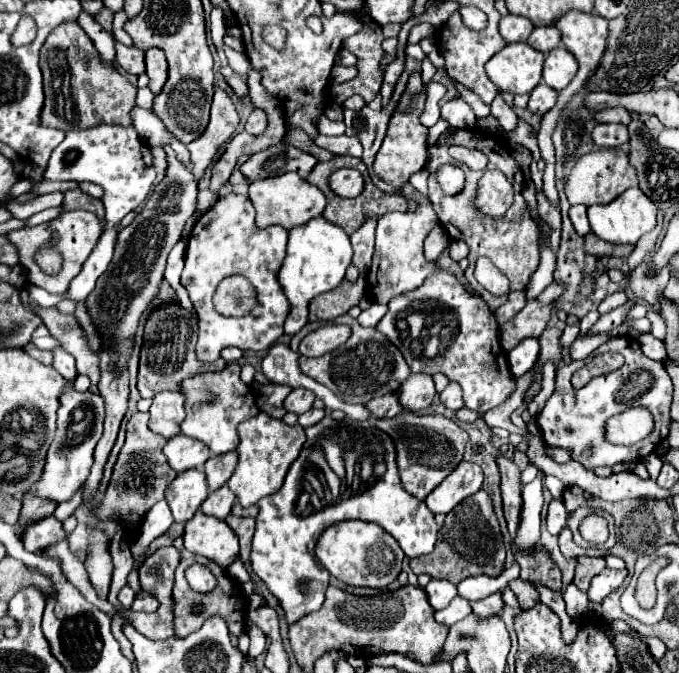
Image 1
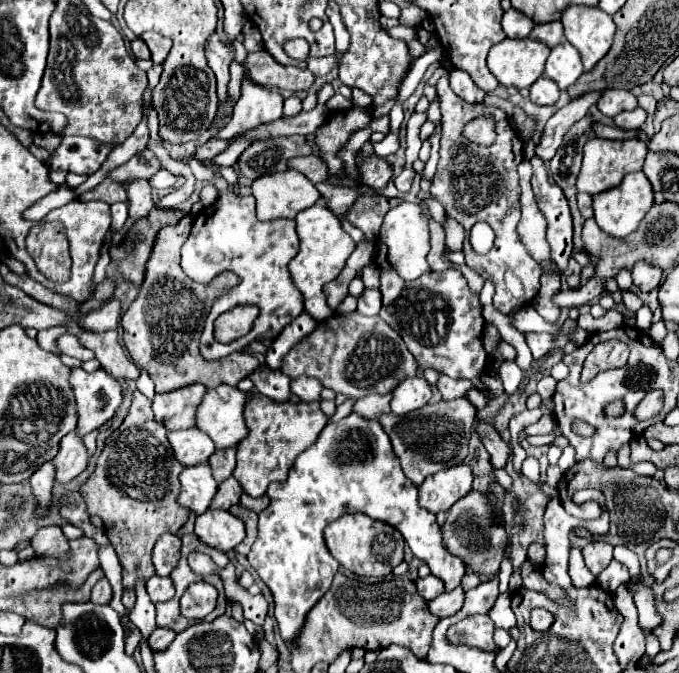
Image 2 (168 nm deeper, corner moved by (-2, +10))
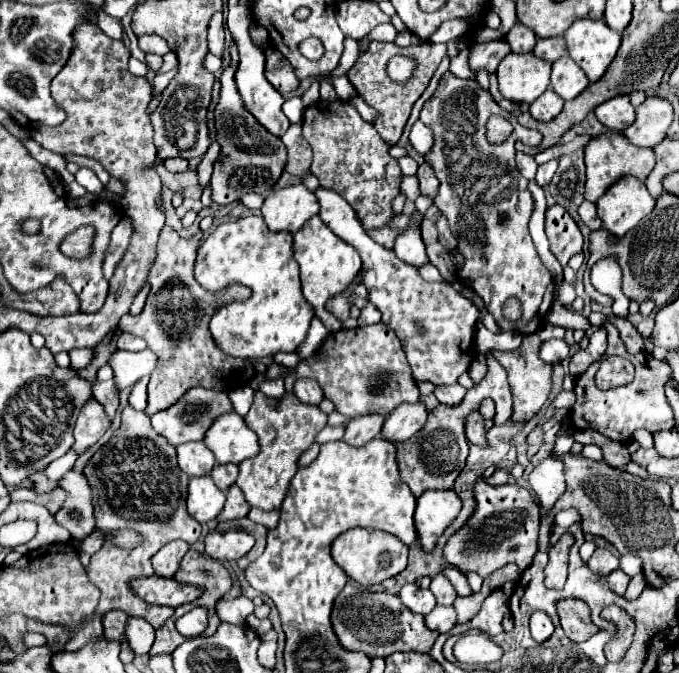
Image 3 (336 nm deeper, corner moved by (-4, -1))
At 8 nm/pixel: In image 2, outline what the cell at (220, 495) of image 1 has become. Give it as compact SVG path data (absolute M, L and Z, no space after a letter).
M235 477L225 479L223 483L219 483L217 495L211 501L211 509L229 509L231 505L237 505L241 493L243 493L243 489Z

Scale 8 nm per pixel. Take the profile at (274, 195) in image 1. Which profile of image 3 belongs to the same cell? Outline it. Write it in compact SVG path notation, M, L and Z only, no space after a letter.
M303 184L271 192L261 208L263 220L269 226L269 230L285 230L291 234L295 234L305 224L305 220L309 220L317 212L319 202L315 194L309 192Z

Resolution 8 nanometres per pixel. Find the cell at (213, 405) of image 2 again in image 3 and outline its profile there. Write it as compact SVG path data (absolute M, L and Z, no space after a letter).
M235 412L219 416L219 420L215 420L215 424L207 430L203 442L215 454L217 464L241 464L241 460L259 454L257 434L247 428L245 420Z

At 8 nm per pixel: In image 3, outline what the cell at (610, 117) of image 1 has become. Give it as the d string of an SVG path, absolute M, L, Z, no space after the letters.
M615 96L595 108L595 116L613 132L623 132L635 120L635 108L629 96Z

